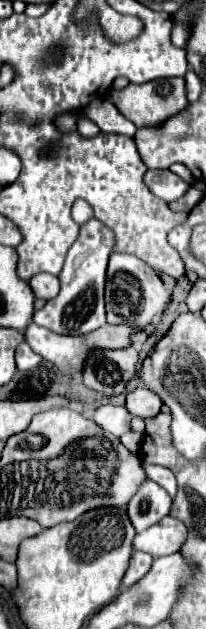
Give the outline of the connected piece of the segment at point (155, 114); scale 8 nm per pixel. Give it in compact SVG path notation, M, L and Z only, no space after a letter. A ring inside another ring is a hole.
M172 77L172 79L158 79L158 81L148 81L144 85L134 85L130 83L122 91L110 91L108 99L118 107L118 111L130 119L136 127L146 127L146 125L160 125L164 119L176 115L182 111L188 101L186 101L186 87L182 77Z

